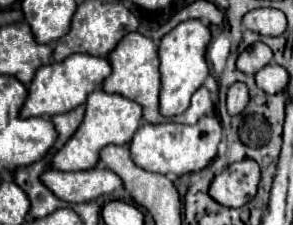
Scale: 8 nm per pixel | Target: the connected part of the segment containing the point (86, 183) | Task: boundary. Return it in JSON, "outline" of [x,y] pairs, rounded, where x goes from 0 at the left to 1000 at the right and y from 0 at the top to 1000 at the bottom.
{"outline":[[[311,747],[276,764],[208,764],[154,756],[140,809],[222,898],[304,898],[338,871],[379,862],[413,827],[413,791],[365,747]]]}

